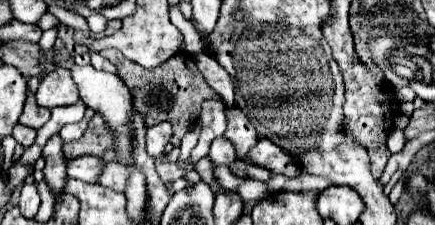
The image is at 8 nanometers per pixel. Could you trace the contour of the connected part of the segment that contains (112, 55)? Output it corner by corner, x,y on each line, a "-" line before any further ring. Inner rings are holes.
113,48
101,50
101,56
117,66
119,76
129,88
137,88
137,96
133,96
133,106
143,114
147,124
159,124
163,120
169,120
173,124
173,140
171,140
173,146
179,146
187,128
197,122
201,102
209,98
219,98
213,92
213,88
205,82
203,74
197,70
197,64
189,54
183,54
183,56
177,54
169,58
165,64
155,66
153,70
147,70
143,66
137,66
135,62
129,62
119,50
113,50
-
159,94
167,94
167,98
161,98

